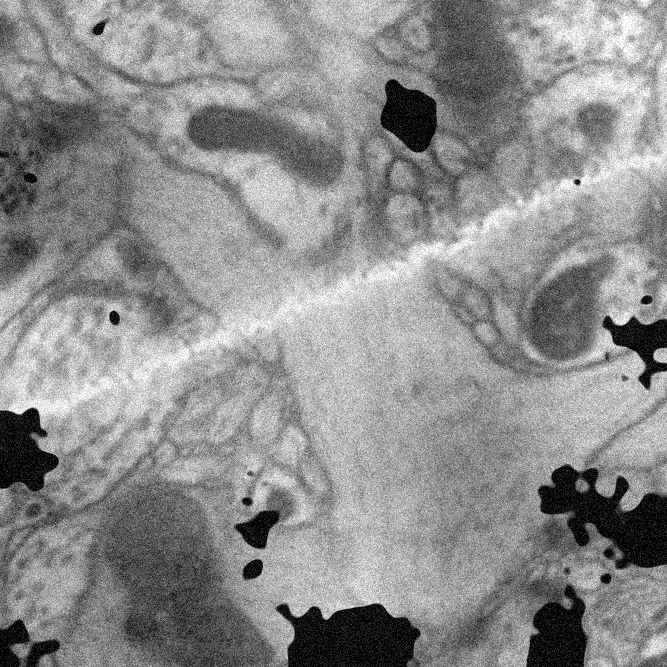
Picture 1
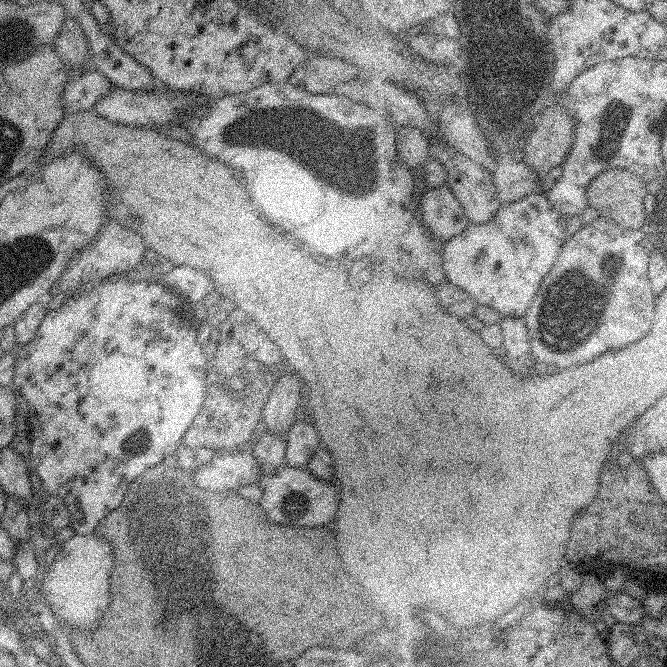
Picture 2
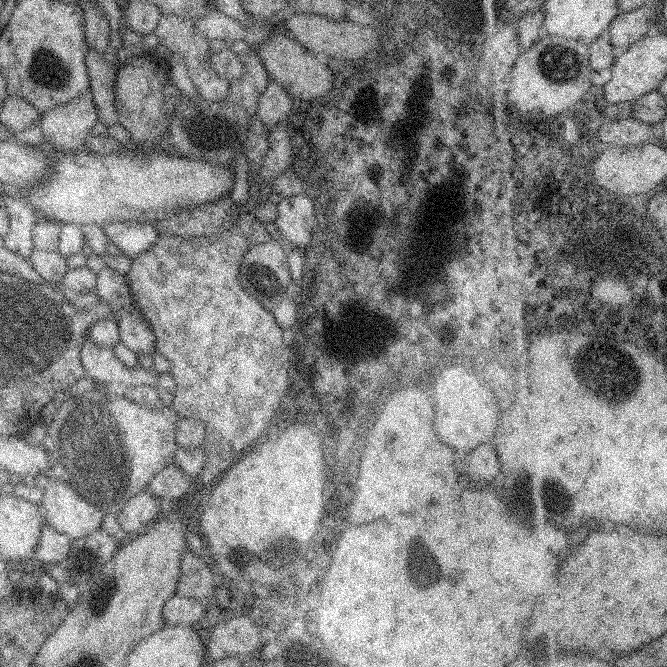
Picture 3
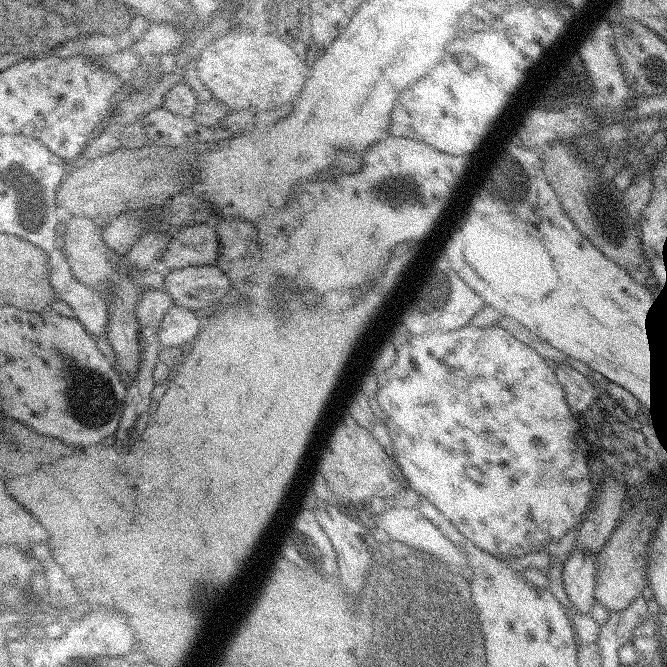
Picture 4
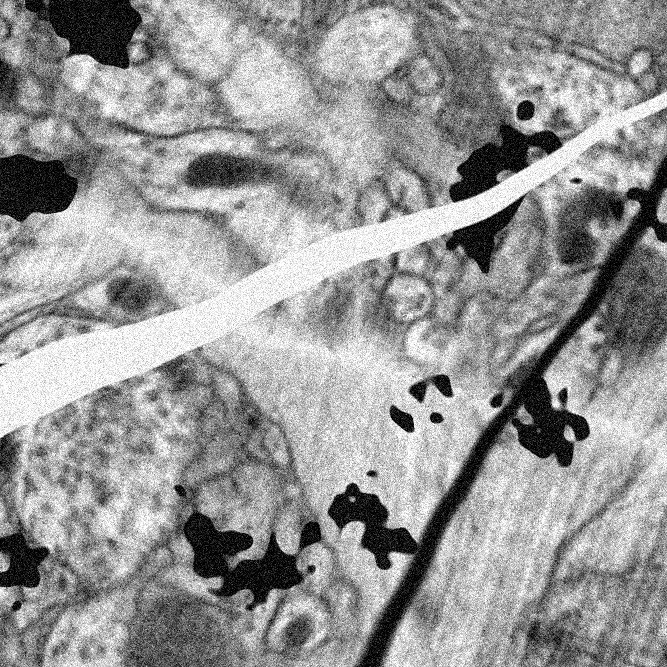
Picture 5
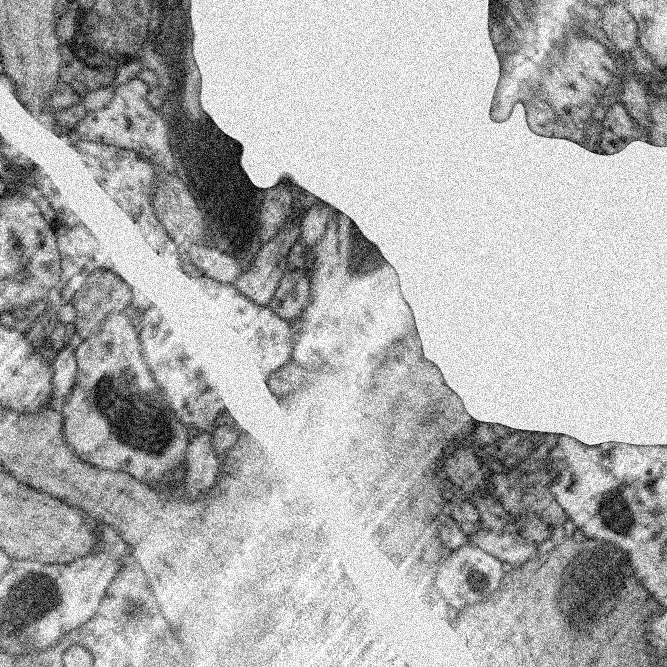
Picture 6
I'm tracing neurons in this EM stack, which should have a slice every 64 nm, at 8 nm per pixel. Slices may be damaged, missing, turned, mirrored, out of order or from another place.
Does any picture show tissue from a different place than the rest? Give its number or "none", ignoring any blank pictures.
3

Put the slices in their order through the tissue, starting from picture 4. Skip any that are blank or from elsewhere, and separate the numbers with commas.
4, 5, 1, 2, 6

